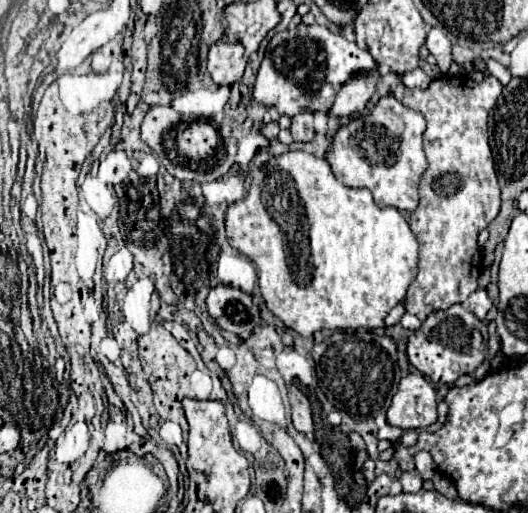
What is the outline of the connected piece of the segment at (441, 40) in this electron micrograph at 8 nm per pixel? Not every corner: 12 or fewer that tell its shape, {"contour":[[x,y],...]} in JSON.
{"contour":[[433,26],[427,50],[435,56],[441,74],[451,66],[451,40]]}

